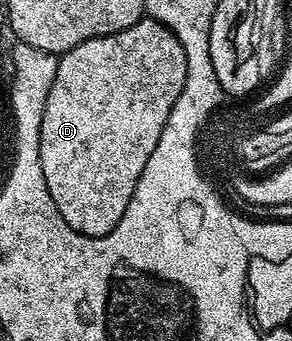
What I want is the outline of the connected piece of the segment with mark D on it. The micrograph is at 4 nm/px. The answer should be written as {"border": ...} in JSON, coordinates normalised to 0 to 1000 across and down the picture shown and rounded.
{"border":[[[510,56],[469,62],[452,79],[408,97],[301,114],[202,164],[192,232],[178,232],[178,267],[164,267],[144,340],[137,419],[123,428],[123,449],[130,449],[123,484],[151,501],[151,537],[164,572],[178,572],[178,595],[192,595],[192,619],[219,630],[219,654],[233,654],[233,666],[247,666],[284,695],[363,695],[390,674],[397,654],[418,648],[425,619],[445,604],[445,587],[469,569],[479,513],[500,504],[507,466],[527,460],[534,419],[555,413],[562,361],[575,361],[575,334],[616,290],[616,264],[630,255],[630,220],[640,208],[644,185],[630,173],[630,138],[616,138],[616,114],[603,114],[603,103],[589,103],[589,91],[575,91],[568,73]]]}

